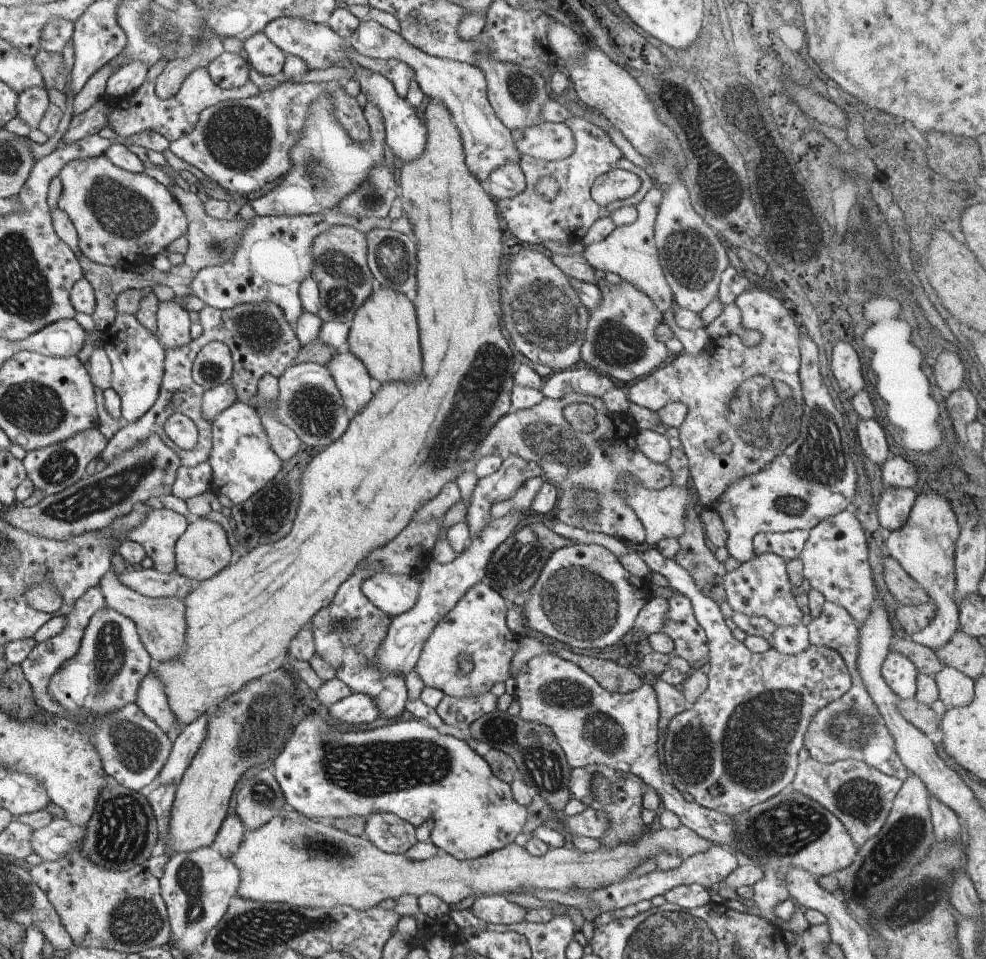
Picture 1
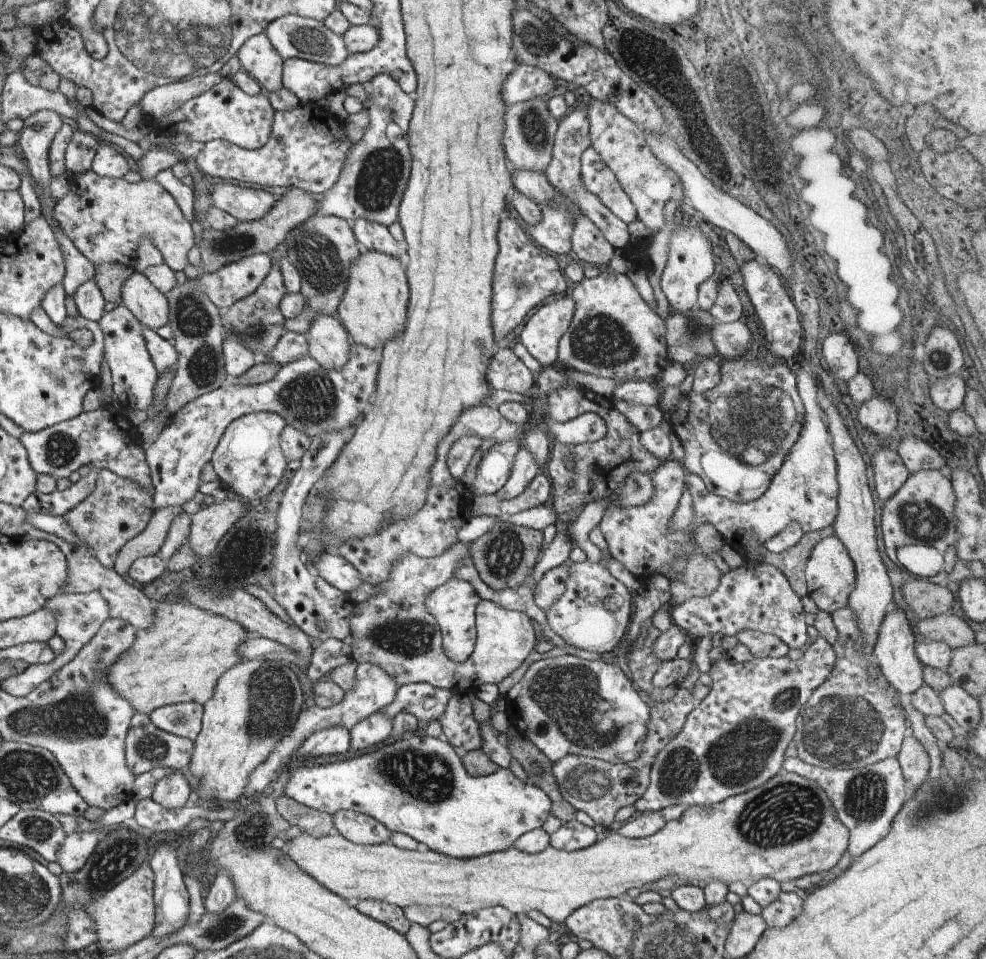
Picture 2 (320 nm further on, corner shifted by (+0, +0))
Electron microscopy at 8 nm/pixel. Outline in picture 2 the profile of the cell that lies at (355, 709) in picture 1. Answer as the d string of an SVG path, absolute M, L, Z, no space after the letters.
M330 727L311 734L301 745L298 756L301 759L308 756L343 756L348 751L350 733L342 727Z

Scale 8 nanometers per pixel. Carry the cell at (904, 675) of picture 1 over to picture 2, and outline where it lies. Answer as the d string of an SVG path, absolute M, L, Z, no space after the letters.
M895 602L891 604L884 615L877 632L877 640L873 646L873 658L876 669L887 678L887 681L902 694L913 694L925 684L923 681L923 667L915 653L916 641L912 626L904 609L897 607Z

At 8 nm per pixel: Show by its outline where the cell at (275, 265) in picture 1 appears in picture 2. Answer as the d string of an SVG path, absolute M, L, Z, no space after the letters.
M258 253L227 264L217 271L204 273L190 280L190 284L204 291L222 311L240 299L253 295L272 268L271 255Z

